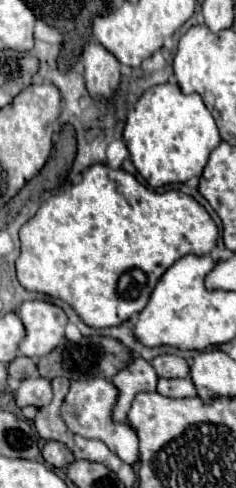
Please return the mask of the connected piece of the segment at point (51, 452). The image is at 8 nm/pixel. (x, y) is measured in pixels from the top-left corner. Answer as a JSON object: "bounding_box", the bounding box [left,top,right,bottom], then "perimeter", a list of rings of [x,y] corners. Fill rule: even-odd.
{"bounding_box":[41,440,73,468],"perimeter":[[[49,440],[43,450],[41,450],[43,458],[47,464],[55,466],[55,468],[63,468],[65,464],[69,464],[73,460],[73,454],[69,452],[69,448],[61,442],[55,442],[55,440]]]}

